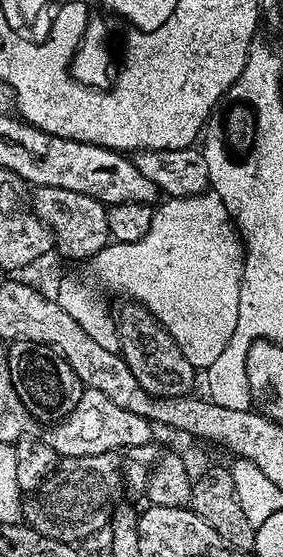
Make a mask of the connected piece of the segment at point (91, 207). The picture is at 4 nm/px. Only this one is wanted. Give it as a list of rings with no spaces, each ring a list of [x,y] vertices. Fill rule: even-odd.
[[[36,188],[33,193],[30,196],[30,207],[37,218],[52,229],[57,253],[60,251],[72,260],[88,262],[110,242],[108,208],[98,198],[90,198],[90,194],[78,194],[75,190],[57,188]]]

